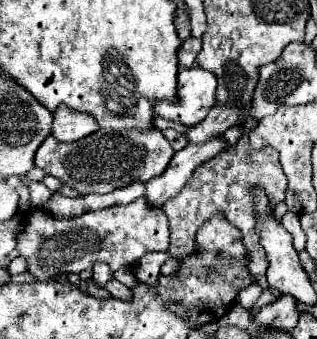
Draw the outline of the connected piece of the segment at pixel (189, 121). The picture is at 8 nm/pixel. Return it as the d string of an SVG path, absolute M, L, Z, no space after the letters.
M191 67L179 71L179 87L177 87L177 101L175 103L157 103L155 113L163 119L179 121L187 127L201 123L215 101L217 79L211 71L203 67Z

